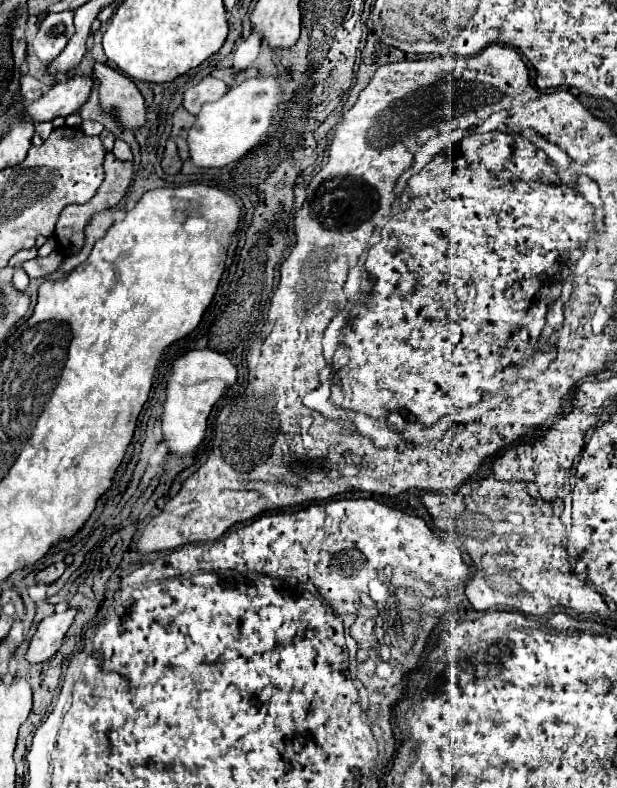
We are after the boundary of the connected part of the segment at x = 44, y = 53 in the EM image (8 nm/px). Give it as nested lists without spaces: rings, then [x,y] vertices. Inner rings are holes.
[[[72,10],[48,14],[48,18],[40,24],[38,34],[32,42],[32,52],[42,62],[50,62],[64,50],[72,34],[74,34],[74,12]]]

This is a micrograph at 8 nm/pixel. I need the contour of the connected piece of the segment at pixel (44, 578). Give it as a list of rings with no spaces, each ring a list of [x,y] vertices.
[[[58,562],[58,564],[54,564],[54,566],[48,566],[48,568],[44,568],[42,572],[36,574],[36,582],[54,584],[54,582],[62,576],[64,570],[66,570],[66,564],[64,564],[64,562]]]

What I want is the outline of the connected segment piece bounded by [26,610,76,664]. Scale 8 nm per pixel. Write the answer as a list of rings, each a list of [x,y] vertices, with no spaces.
[[[64,610],[60,614],[52,614],[38,624],[36,634],[30,640],[30,648],[26,652],[26,660],[30,664],[40,664],[50,660],[62,646],[62,640],[76,616],[76,610]]]

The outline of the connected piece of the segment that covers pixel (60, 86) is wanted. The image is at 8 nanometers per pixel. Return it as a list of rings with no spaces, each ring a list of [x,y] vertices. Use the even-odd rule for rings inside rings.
[[[74,76],[74,78],[62,80],[54,84],[46,94],[42,94],[38,100],[28,102],[24,108],[24,114],[32,122],[46,122],[58,116],[66,118],[82,108],[82,104],[90,96],[92,86],[94,82],[88,76]]]

